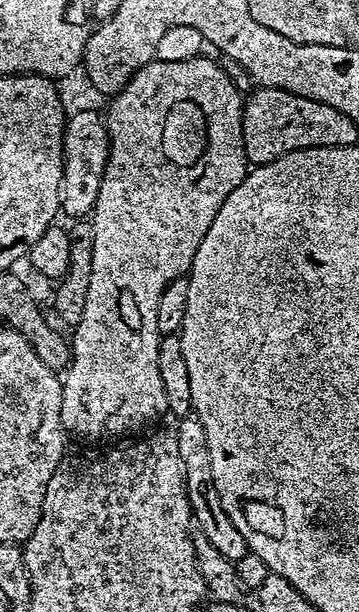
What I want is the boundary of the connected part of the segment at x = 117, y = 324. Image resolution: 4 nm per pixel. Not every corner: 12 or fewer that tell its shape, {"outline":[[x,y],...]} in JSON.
{"outline":[[218,59],[151,60],[111,149],[59,426],[167,412],[155,304],[247,177]]}

